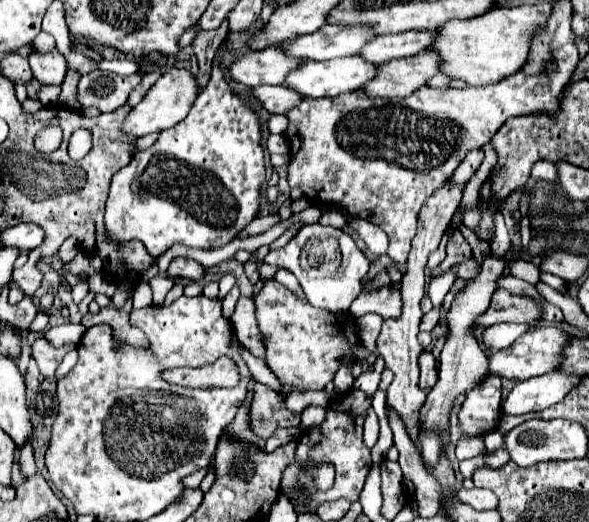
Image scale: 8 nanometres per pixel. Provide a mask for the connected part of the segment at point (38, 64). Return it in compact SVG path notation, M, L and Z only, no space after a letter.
M53 48L49 52L39 52L39 50L31 50L29 54L29 64L33 70L33 76L41 82L41 84L61 84L67 72L67 64L63 54Z

